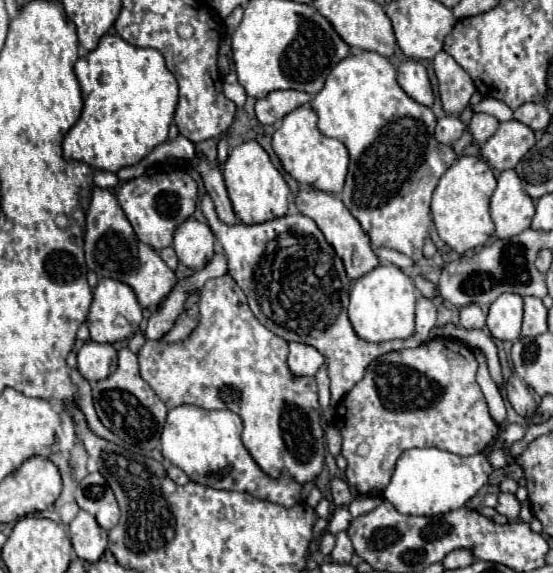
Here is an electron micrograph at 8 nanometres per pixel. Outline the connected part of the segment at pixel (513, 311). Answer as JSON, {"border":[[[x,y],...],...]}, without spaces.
{"border":[[[513,293],[499,295],[487,313],[487,329],[493,339],[517,341],[521,333],[523,299]]]}

